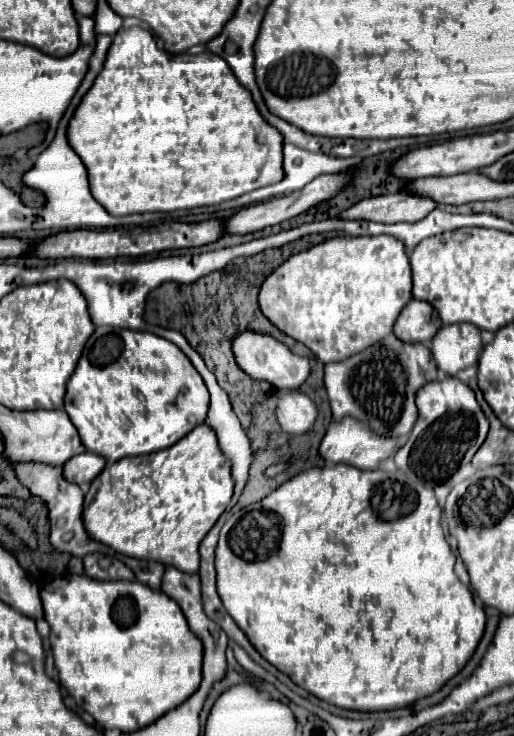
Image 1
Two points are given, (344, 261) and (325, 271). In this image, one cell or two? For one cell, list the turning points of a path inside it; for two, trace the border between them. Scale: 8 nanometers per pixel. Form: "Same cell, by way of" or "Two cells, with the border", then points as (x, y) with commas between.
Same cell, by way of (334, 275)

